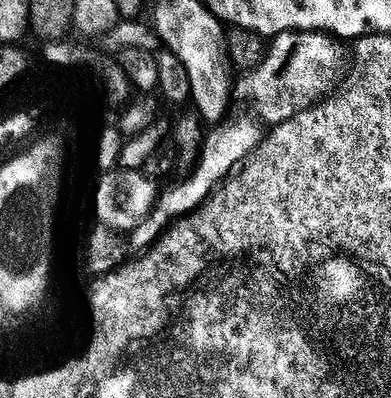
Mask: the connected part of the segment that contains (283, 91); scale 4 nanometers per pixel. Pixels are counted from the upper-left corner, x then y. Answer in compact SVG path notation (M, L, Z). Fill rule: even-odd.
M282 33L271 42L272 50L268 49L266 56L270 58L270 67L266 71L266 63L261 60L244 78L237 80L234 85L234 101L242 108L249 109L256 117L261 117L264 121L269 121L269 126L282 125L286 121L293 121L298 114L305 109L312 108L313 105L320 104L337 88L336 76L340 73L340 53L336 50L337 42L327 33ZM286 63L296 63L300 71L324 71L324 79L278 79L278 69L282 73L282 67Z

